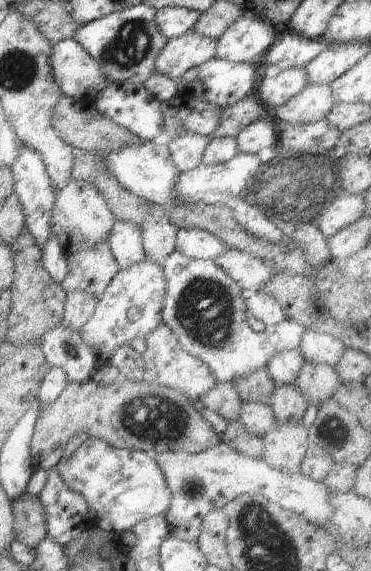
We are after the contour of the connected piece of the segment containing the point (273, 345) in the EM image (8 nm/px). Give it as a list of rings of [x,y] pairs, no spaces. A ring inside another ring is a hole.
[[[174,250],[164,258],[161,264],[166,280],[166,295],[164,298],[163,322],[174,332],[180,346],[190,354],[200,358],[210,366],[216,382],[238,382],[238,378],[250,378],[252,372],[268,365],[268,360],[282,350],[298,350],[305,327],[298,322],[285,319],[282,323],[267,327],[263,332],[255,332],[247,322],[247,308],[242,298],[243,289],[222,270],[214,259],[192,259],[182,252]]]

